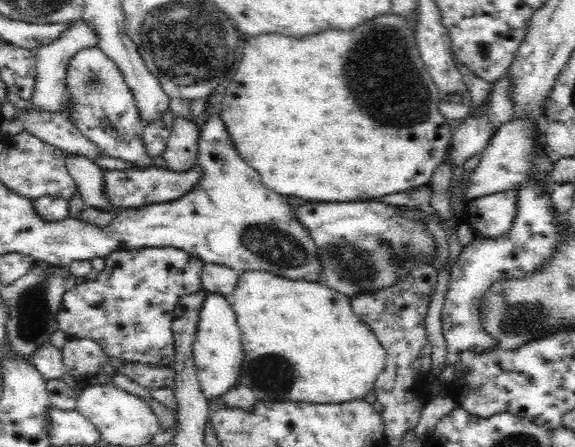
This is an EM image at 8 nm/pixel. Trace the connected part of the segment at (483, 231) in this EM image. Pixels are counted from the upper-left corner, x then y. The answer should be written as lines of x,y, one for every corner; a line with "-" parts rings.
518,190
502,191
494,195
480,197
469,203
464,210
463,221
472,230
474,238
500,239
512,231
512,224
518,215

